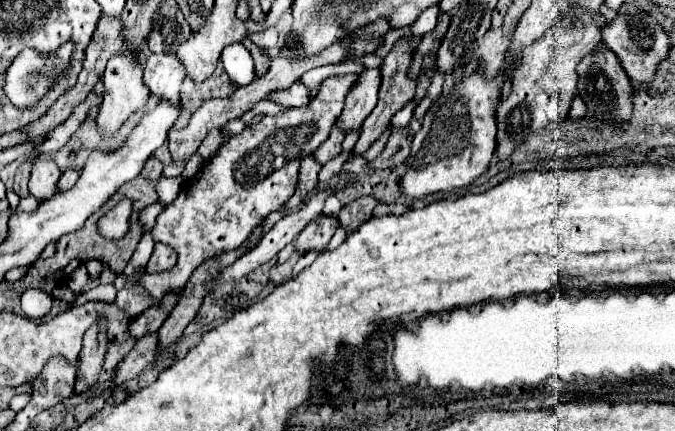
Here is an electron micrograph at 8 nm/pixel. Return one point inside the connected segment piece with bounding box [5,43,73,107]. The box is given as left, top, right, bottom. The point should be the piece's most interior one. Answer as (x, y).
(26, 80)

